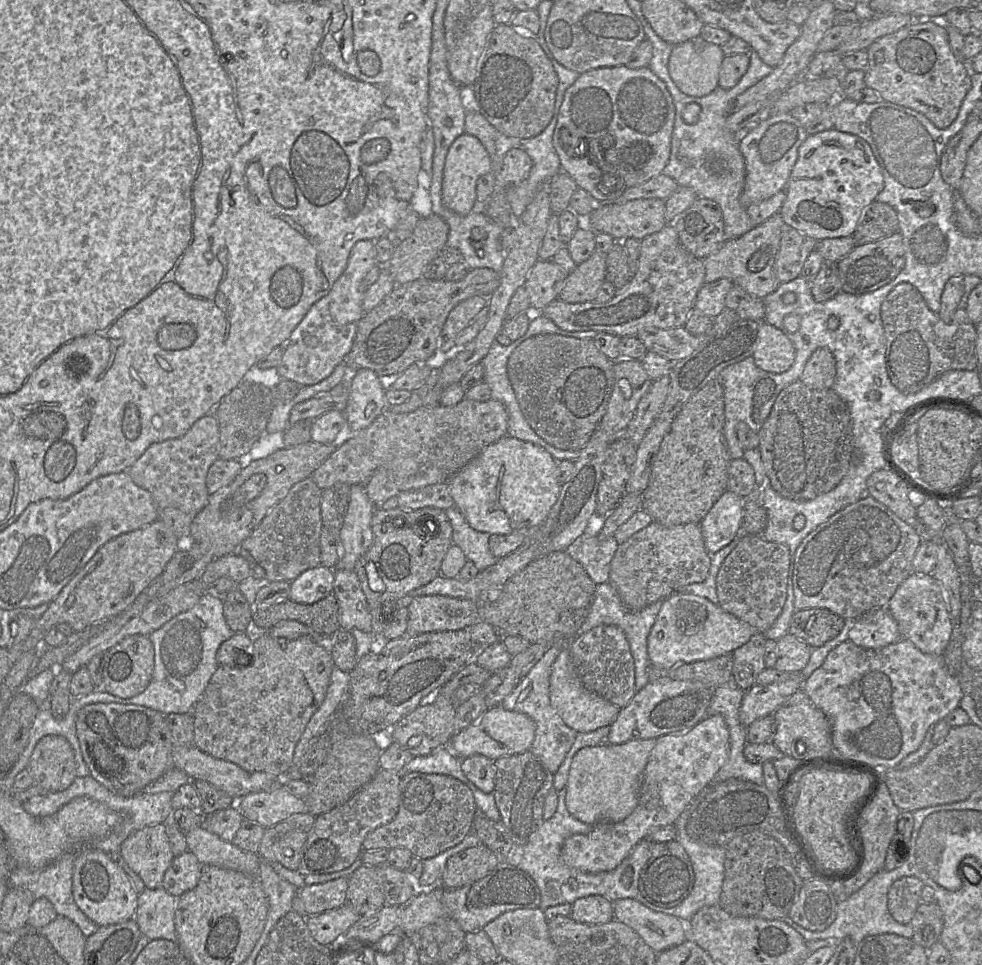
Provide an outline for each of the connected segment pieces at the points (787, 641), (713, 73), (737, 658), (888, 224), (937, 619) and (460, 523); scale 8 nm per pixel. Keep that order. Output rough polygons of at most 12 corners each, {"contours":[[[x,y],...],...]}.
{"contours":[[[790,633],[777,640],[775,669],[801,673],[811,648]],[[693,39],[673,46],[669,74],[689,96],[719,86],[721,46]],[[763,633],[733,651],[732,684],[749,690],[766,668]],[[874,200],[852,237],[860,245],[898,230],[896,210]],[[911,573],[887,609],[901,638],[943,654],[954,622],[932,574]],[[457,507],[444,510],[452,543],[479,571],[498,561],[490,534],[473,529]]]}

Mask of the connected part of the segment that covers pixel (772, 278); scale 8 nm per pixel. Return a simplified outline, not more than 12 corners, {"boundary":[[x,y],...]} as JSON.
{"boundary":[[778,212],[703,259],[705,283],[727,278],[761,300],[781,283]]}

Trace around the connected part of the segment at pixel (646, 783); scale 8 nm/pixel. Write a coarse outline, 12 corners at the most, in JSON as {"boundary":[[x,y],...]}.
{"boundary":[[721,714],[656,740],[639,802],[568,837],[564,864],[615,869],[727,763]]}

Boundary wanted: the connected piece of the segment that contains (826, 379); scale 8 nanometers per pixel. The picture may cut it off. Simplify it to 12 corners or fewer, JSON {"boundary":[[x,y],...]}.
{"boundary":[[824,347],[809,357],[800,380],[815,389],[832,388],[836,362]]}

